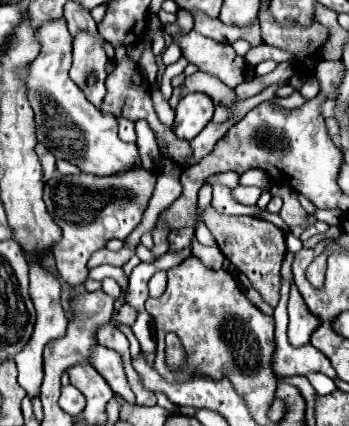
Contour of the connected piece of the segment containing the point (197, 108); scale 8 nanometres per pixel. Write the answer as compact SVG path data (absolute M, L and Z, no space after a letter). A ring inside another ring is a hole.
M204 93L186 95L174 109L176 117L172 123L172 131L178 139L190 141L194 139L212 119L214 101Z

